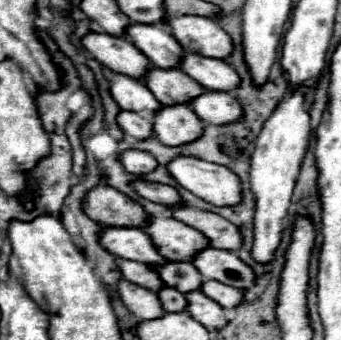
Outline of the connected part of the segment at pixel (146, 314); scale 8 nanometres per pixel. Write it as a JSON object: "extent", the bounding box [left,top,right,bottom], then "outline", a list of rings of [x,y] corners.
{"extent":[118,278,164,320],"outline":[[[122,278],[118,282],[118,292],[120,292],[124,306],[138,320],[152,320],[154,316],[162,316],[162,312],[164,312],[162,304],[158,304],[158,296],[154,296],[154,292],[148,288],[142,288],[142,286],[132,284]]]}

